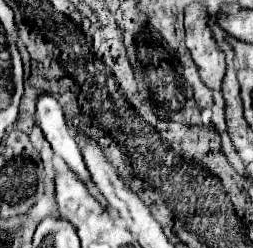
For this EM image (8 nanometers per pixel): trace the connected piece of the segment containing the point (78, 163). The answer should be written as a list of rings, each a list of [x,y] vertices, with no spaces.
[[[43,94],[37,102],[37,112],[35,112],[35,122],[37,126],[43,130],[47,142],[51,144],[53,152],[75,172],[79,174],[79,180],[87,182],[89,188],[93,188],[91,178],[87,174],[87,166],[83,162],[81,150],[75,142],[73,132],[67,128],[65,116],[61,106],[57,104],[55,98],[51,98],[49,94]]]

